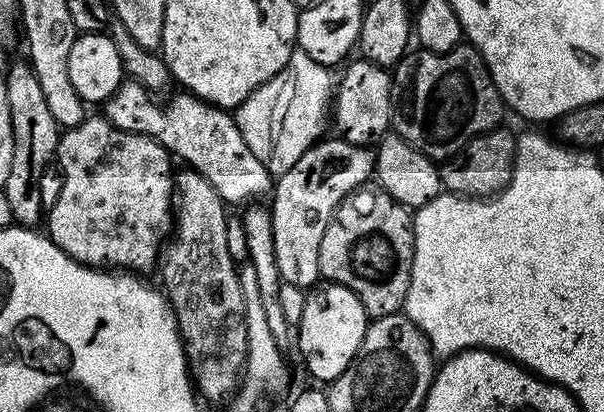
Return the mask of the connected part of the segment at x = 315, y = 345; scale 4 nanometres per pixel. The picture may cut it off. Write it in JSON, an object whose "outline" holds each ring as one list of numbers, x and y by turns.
{"outline":[[322,282,306,295,309,296,301,307,301,328,295,331,295,347,301,350,306,369,328,385,351,365,365,336,367,316,359,297,338,283]]}

